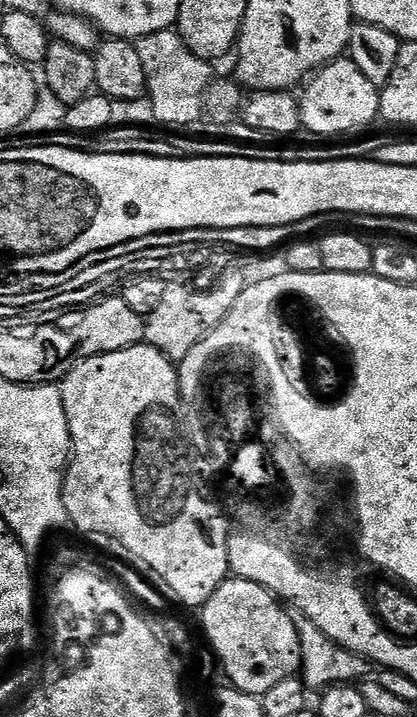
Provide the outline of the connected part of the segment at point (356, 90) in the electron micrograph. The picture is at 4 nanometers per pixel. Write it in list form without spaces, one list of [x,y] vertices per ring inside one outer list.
[[[337,58],[331,64],[325,64],[307,84],[304,96],[299,97],[300,123],[314,135],[348,136],[351,132],[360,132],[372,123],[377,123],[380,115],[380,89],[372,85],[370,78],[366,78],[366,74],[362,74],[362,70],[358,70],[350,58]]]

